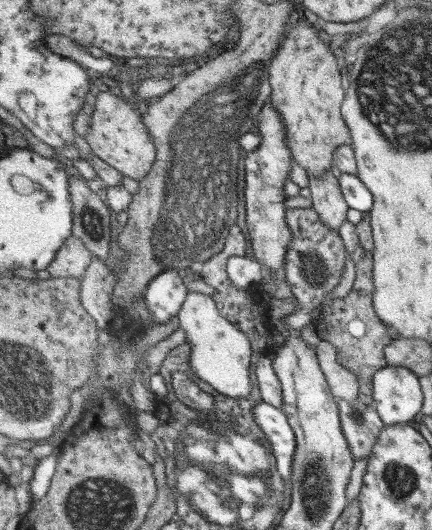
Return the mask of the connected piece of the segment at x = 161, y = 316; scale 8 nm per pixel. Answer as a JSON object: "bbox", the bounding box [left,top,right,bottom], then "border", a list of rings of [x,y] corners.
{"bbox":[145,268,189,326],"border":[[[177,268],[160,272],[149,283],[145,296],[150,319],[159,326],[179,316],[188,294],[189,290]]]}

